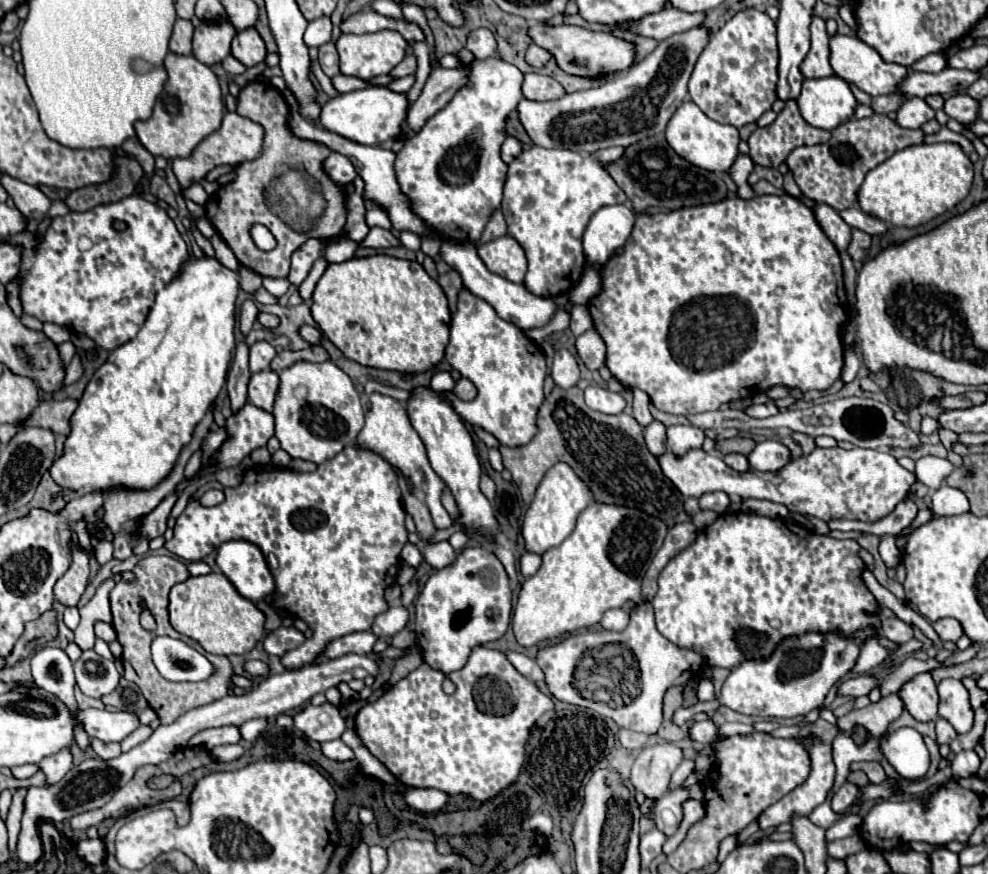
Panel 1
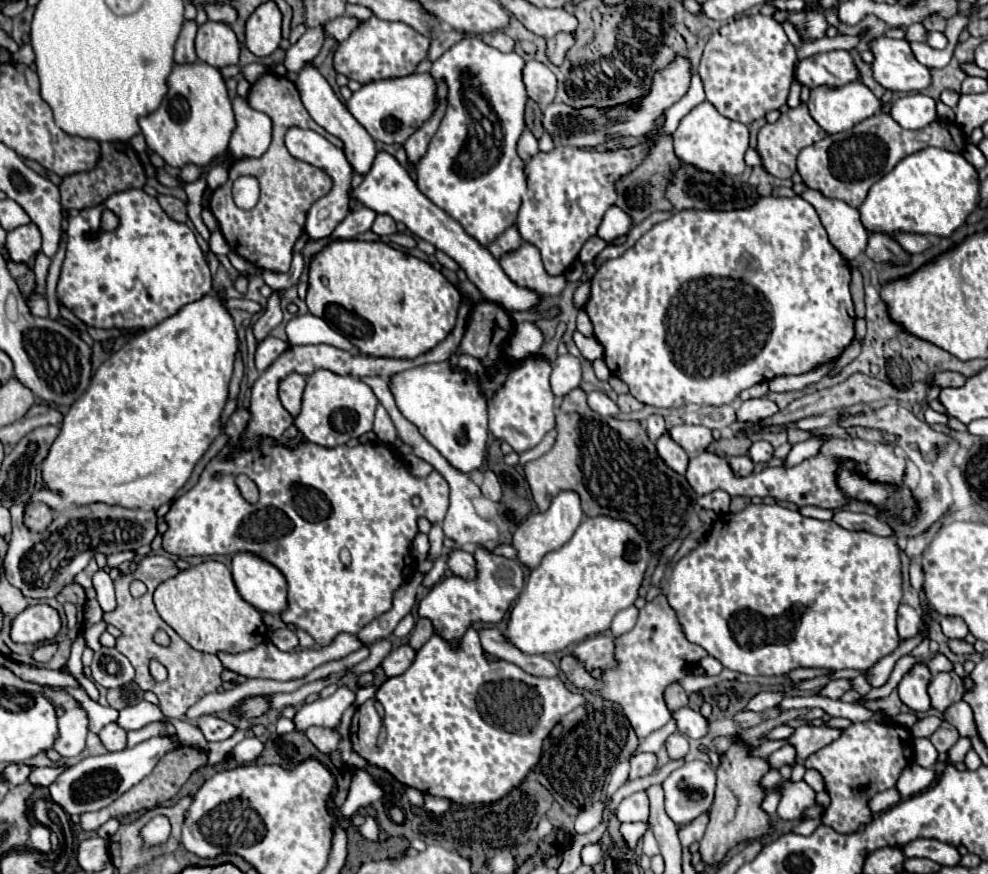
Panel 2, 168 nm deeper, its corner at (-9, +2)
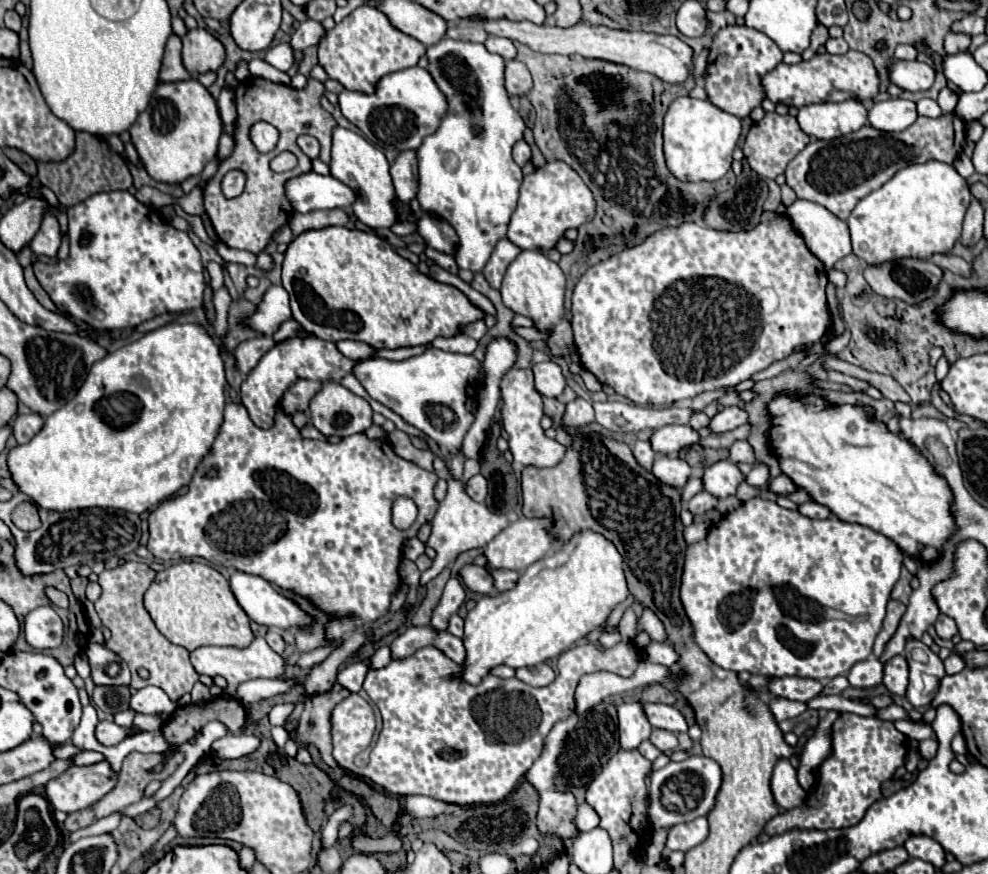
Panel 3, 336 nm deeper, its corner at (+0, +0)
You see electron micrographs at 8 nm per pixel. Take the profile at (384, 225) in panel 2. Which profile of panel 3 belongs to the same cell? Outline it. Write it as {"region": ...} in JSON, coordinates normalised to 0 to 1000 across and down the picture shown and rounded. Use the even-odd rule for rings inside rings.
{"region":[[[345,144],[337,146],[335,201],[345,206],[347,211],[355,211],[355,215],[361,217],[361,231],[357,236],[357,245],[361,247],[363,254],[367,254],[378,263],[396,261],[396,256],[402,254],[400,238],[396,236],[396,229],[400,227],[400,217],[394,201],[394,185],[388,178],[388,174],[376,167],[365,153]]]}

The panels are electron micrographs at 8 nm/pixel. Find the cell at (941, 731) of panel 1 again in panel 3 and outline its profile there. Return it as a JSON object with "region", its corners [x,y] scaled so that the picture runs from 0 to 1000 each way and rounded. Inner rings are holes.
{"region":[[[944,844],[932,847],[932,849],[930,849],[930,860],[932,860],[932,865],[934,865],[936,870],[942,870],[942,867],[946,865],[946,860],[948,860],[948,847],[944,847]]]}

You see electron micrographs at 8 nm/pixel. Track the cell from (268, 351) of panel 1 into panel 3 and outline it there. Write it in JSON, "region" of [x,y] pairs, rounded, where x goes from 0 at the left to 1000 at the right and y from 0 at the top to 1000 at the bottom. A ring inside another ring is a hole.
{"region":[[[264,384],[264,387],[256,387],[256,389],[244,391],[240,396],[240,400],[238,400],[242,426],[252,428],[260,419],[260,414],[264,412],[264,407],[270,405],[276,396],[278,396],[278,389],[272,387],[272,384]]]}

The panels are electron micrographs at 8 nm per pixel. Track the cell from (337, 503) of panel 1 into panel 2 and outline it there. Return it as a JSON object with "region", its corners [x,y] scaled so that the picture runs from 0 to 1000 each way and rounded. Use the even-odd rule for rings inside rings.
{"region":[[[239,467],[235,471],[235,476],[229,481],[227,485],[227,497],[231,499],[231,506],[229,510],[209,531],[209,535],[204,538],[202,542],[202,549],[200,554],[190,561],[188,565],[184,565],[182,570],[178,570],[170,584],[170,588],[166,590],[168,600],[170,600],[170,606],[166,609],[164,613],[164,627],[170,632],[170,634],[176,634],[180,638],[188,638],[188,636],[221,636],[221,634],[239,634],[239,632],[253,632],[253,634],[259,634],[263,636],[265,641],[273,643],[275,648],[279,648],[289,666],[291,666],[291,698],[285,700],[285,709],[289,714],[298,714],[300,719],[306,719],[308,723],[312,723],[320,737],[324,739],[332,739],[344,723],[356,723],[360,725],[366,716],[374,714],[381,705],[393,700],[397,696],[397,682],[399,677],[413,664],[413,659],[419,657],[421,652],[421,643],[419,638],[415,636],[415,625],[417,625],[417,618],[419,613],[423,611],[423,593],[433,593],[435,600],[445,600],[451,590],[451,579],[453,579],[453,551],[439,538],[435,545],[431,547],[421,547],[419,542],[413,540],[411,531],[399,522],[399,517],[395,515],[393,508],[389,506],[379,506],[379,508],[362,508],[358,513],[352,513],[352,510],[340,510],[340,513],[324,513],[322,508],[312,508],[312,506],[304,506],[300,513],[291,513],[287,508],[279,508],[277,501],[265,501],[259,510],[255,513],[245,513],[245,499],[249,494],[249,487],[253,483],[253,471],[251,467]],[[225,535],[225,549],[219,549],[217,547],[217,540],[221,540]],[[239,542],[249,542],[253,549],[259,551],[261,561],[263,561],[263,570],[259,577],[251,577],[239,551],[237,551],[237,545]],[[417,570],[425,570],[425,577],[419,579],[417,577]],[[346,627],[352,627],[354,629],[354,648],[348,650],[346,648],[346,641],[344,641],[344,629]]]}

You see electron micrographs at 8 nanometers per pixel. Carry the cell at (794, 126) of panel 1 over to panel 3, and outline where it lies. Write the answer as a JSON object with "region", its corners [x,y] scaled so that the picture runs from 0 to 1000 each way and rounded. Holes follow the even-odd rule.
{"region":[[[776,128],[770,140],[760,144],[754,167],[752,167],[752,174],[754,174],[758,190],[766,199],[770,199],[772,204],[786,204],[788,199],[795,199],[797,188],[805,181],[807,174],[811,174],[819,165],[819,160],[821,158],[809,146],[807,135],[803,135],[801,130],[788,133],[786,128]]]}

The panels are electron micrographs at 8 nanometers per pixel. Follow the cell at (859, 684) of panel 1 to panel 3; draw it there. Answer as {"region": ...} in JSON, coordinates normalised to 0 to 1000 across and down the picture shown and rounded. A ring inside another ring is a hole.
{"region":[[[793,773],[793,776],[780,776],[780,783],[776,785],[780,794],[805,803],[817,803],[833,792],[833,783],[829,778],[821,776],[807,776],[807,773]]]}

